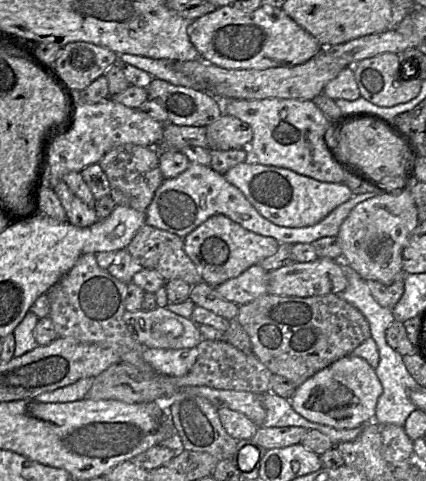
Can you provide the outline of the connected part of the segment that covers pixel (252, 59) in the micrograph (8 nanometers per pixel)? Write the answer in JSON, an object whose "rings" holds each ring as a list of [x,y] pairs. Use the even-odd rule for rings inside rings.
{"rings":[[[222,6],[215,11],[191,21],[187,34],[190,42],[199,52],[200,59],[224,69],[268,69],[293,67],[313,58],[321,49],[320,43],[291,19],[282,8],[259,7],[254,11],[242,11],[233,6]]]}

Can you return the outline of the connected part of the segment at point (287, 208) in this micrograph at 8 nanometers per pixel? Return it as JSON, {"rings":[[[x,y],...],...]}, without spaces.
{"rings":[[[250,159],[230,168],[223,177],[244,194],[260,215],[284,227],[314,225],[353,196],[343,183],[321,182],[286,168],[265,166]]]}

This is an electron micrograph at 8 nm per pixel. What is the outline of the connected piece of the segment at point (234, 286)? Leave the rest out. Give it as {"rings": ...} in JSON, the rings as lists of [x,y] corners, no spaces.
{"rings":[[[255,264],[239,276],[219,284],[215,290],[223,299],[241,306],[266,294],[267,283],[268,272]]]}

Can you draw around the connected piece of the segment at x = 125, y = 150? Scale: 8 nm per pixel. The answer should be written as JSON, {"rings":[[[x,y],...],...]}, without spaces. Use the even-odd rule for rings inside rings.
{"rings":[[[122,144],[112,148],[99,161],[107,175],[110,185],[110,196],[117,205],[127,206],[146,212],[156,189],[163,181],[159,168],[160,145],[155,147],[134,144]]]}

